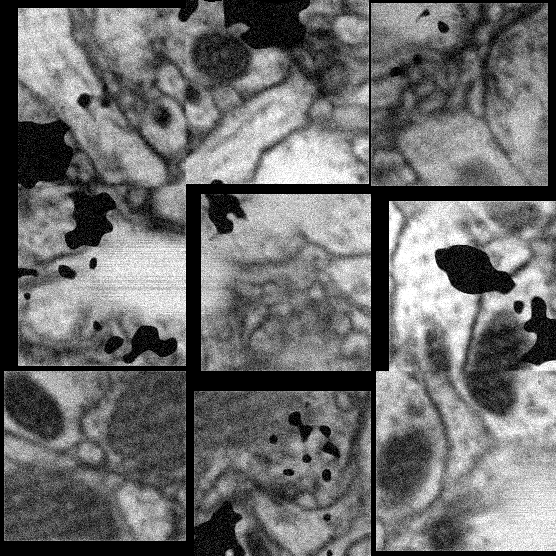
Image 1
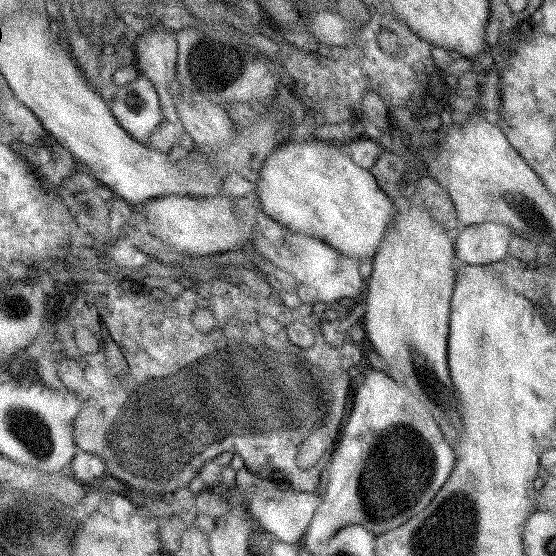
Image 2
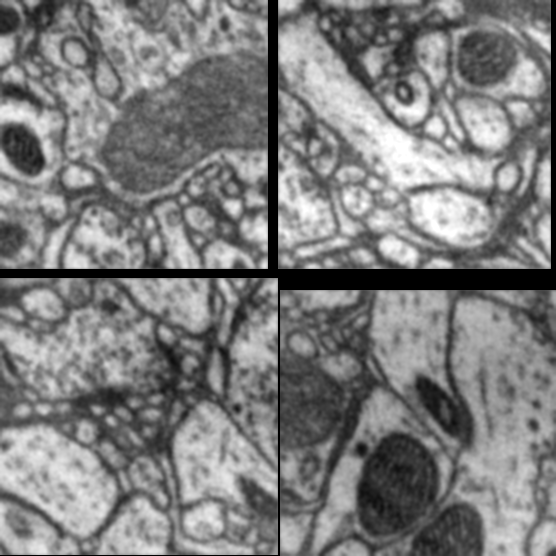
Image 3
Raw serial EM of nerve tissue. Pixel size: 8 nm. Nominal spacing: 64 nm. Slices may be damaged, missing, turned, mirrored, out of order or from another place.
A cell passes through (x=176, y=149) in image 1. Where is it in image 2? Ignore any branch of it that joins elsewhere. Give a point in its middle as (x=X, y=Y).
(x=138, y=105)

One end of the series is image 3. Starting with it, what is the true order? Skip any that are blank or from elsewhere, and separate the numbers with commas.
3, 2, 1

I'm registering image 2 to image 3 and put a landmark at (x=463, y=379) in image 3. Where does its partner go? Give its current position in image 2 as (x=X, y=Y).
(x=461, y=367)

